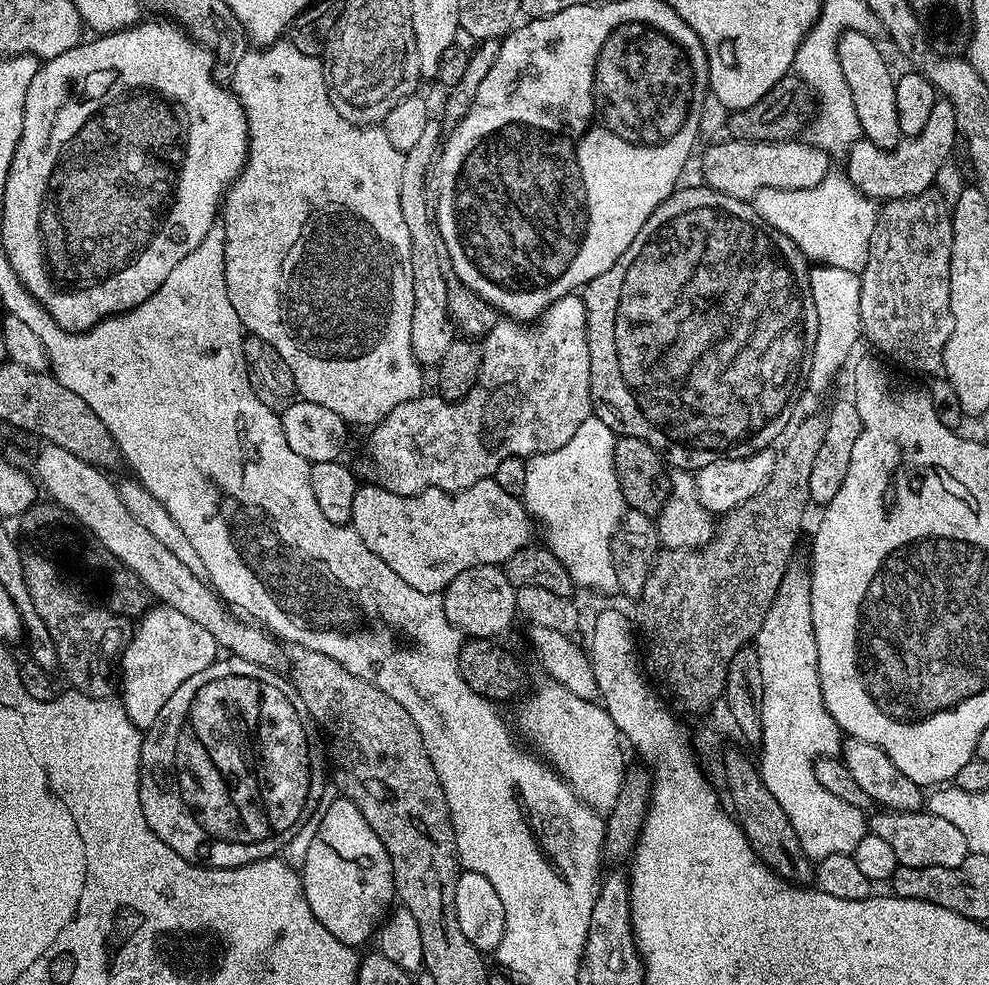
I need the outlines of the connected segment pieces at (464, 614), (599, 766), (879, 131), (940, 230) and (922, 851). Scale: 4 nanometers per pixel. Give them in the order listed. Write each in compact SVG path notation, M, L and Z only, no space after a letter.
M495 564L474 566L470 570L462 570L462 574L458 574L458 578L454 578L454 582L450 582L450 586L444 589L442 593L444 613L450 623L459 628L465 637L500 638L496 636L502 635L511 626L512 619L517 619L516 590L510 578L506 578L503 567Z
M547 683L521 706L515 727L520 727L532 739L531 747L542 754L543 759L560 773L563 780L568 781L583 804L606 814L614 802L618 802L618 790L622 790L626 759L621 734L608 711L599 703L579 700L562 685Z
M868 32L842 33L838 38L838 62L845 82L854 90L854 110L858 114L863 139L879 148L896 148L902 139L898 126L898 102L894 100L896 76L883 50L870 37Z
M935 186L922 194L887 201L877 211L874 232L870 234L868 243L866 266L859 273L860 327L863 339L869 340L877 348L875 351L893 365L901 364L912 372L939 373L943 369L946 342L950 342L950 330L954 330L954 314L950 310L951 253L950 204Z
M876 810L867 817L867 822L869 833L878 835L894 850L899 865L953 868L962 866L962 862L970 855L966 837L951 822L946 822L946 818L942 818L939 812Z

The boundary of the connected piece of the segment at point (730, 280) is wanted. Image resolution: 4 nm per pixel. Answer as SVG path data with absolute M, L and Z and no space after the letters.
M707 186L699 187L677 187L660 203L658 210L646 218L646 226L638 230L638 238L630 242L622 258L618 258L606 274L598 274L598 278L582 289L588 311L590 398L594 415L606 422L617 437L633 436L646 442L676 470L695 470L710 462L746 458L755 452L771 449L771 444L776 439L779 441L793 423L788 407L792 404L796 383L799 380L801 383L806 369L812 365L814 342L818 338L818 310L814 310L814 298L810 294L808 281L810 261L800 253L798 246L794 246L794 242L790 242L790 238L786 238L786 234L770 227L749 201L730 198L730 194L722 194Z

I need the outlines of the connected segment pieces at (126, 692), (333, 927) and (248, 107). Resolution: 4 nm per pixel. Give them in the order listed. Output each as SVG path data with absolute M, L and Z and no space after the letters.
M165 604L149 607L137 624L140 625L137 628L135 625L118 660L118 696L130 722L134 722L138 729L147 730L154 726L158 710L166 706L170 694L174 694L186 678L202 674L206 666L217 660L218 646L214 634L209 634L203 626L198 626L198 622L186 618L186 614L178 614L178 610Z
M336 798L326 808L315 821L310 850L306 850L302 865L304 897L314 918L318 918L338 942L361 946L367 942L368 935L371 932L373 935L384 923L394 904L396 887L390 858L386 846L378 842L378 834L370 830L370 822L362 818L362 810L358 810L354 802Z
M286 38L242 54L242 62L234 66L230 91L238 98L248 119L248 161L244 163L240 177L227 189L222 201L226 290L230 294L230 302L234 310L238 310L238 318L245 329L251 335L270 342L270 346L278 350L282 362L290 366L299 399L326 406L326 410L334 410L334 414L338 414L349 426L375 426L386 418L386 414L390 414L390 410L394 410L402 402L410 402L425 391L425 369L416 360L410 342L414 318L414 262L410 230L406 226L406 218L402 218L400 201L404 153L391 144L390 138L386 138L383 127L346 122L346 118L342 118L342 114L338 114L338 110L334 110L330 102L323 59L320 56L302 54L302 50L298 50L298 46L294 46Z

